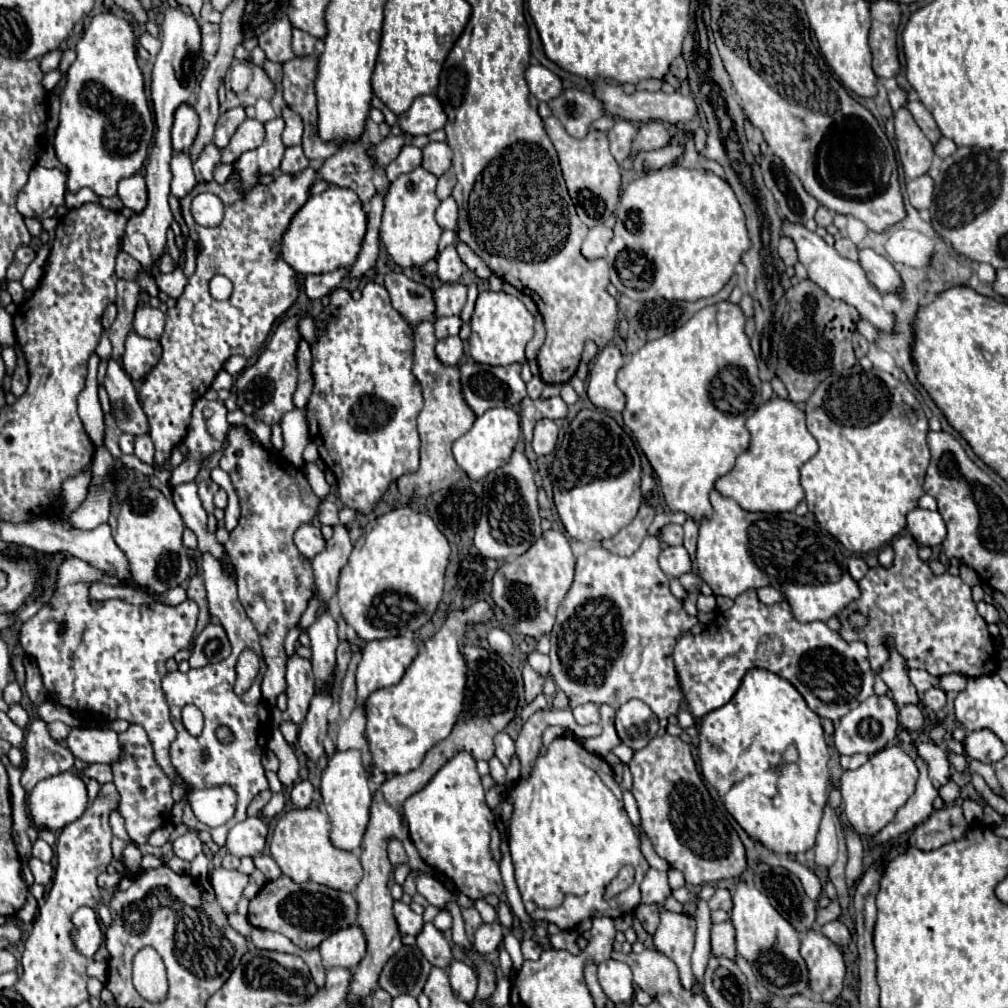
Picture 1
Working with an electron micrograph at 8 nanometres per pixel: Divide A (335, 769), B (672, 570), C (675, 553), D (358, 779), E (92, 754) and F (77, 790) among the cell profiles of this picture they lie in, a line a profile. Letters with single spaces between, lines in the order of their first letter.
A D
B C
E
F

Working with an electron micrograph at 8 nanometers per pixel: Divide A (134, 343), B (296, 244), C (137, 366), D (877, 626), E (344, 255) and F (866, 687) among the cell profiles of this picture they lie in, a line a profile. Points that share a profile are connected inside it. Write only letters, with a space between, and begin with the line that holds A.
A C
B E
D
F

